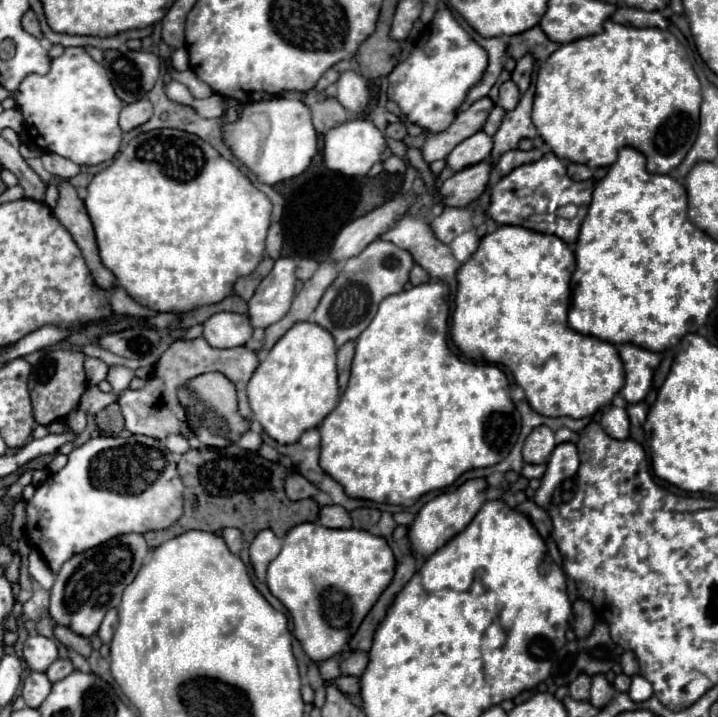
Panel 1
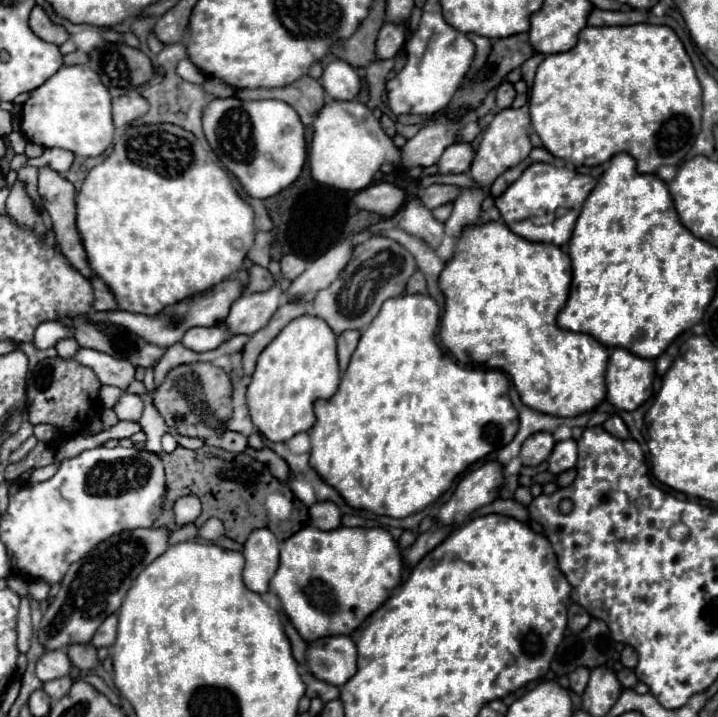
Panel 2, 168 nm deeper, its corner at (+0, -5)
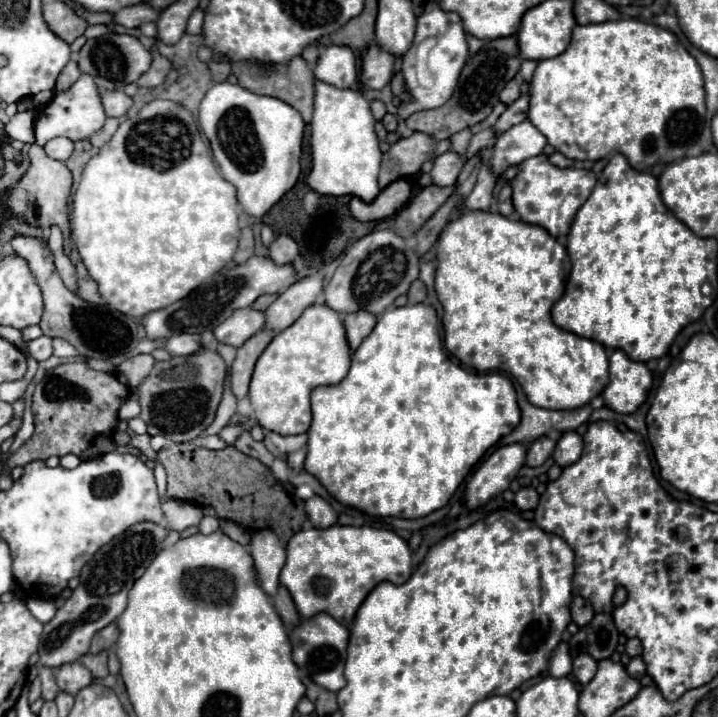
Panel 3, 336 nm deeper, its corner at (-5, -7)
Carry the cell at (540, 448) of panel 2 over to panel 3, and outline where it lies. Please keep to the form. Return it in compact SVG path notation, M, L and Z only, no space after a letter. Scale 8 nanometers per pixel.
M539 437L537 441L533 441L533 445L529 445L527 449L527 465L529 467L539 467L543 465L551 453L555 449L555 441L549 437Z

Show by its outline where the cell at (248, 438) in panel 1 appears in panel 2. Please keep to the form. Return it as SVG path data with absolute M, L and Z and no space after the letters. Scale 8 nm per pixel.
M224 431L224 435L220 435L220 439L218 439L218 447L226 449L230 453L242 453L248 447L248 439L240 433Z

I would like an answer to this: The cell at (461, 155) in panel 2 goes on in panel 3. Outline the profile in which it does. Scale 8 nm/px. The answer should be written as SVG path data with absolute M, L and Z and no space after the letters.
M447 151L447 153L439 155L439 157L435 157L433 171L431 171L433 183L439 185L439 187L455 185L463 165L465 165L465 159L459 153L455 153L455 151Z

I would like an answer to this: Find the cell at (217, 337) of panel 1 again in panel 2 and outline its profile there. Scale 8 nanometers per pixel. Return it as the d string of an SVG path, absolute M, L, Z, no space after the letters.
M214 325L214 327L192 327L186 331L186 335L182 337L182 345L202 353L202 351L212 351L216 349L220 343L224 343L230 337L230 333L226 331L226 325Z

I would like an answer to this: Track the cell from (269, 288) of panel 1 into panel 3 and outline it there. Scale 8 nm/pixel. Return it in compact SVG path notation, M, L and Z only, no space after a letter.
M253 307L237 309L229 321L223 321L215 329L215 337L221 343L241 347L249 337L259 333L265 327L265 311L257 311Z

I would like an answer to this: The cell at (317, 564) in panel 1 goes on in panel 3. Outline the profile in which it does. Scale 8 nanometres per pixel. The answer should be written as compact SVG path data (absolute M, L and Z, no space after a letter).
M333 525L329 529L299 531L289 539L287 563L279 583L289 589L301 619L325 613L327 609L337 621L351 625L359 605L375 585L381 581L401 585L411 577L411 571L409 545L393 531Z

